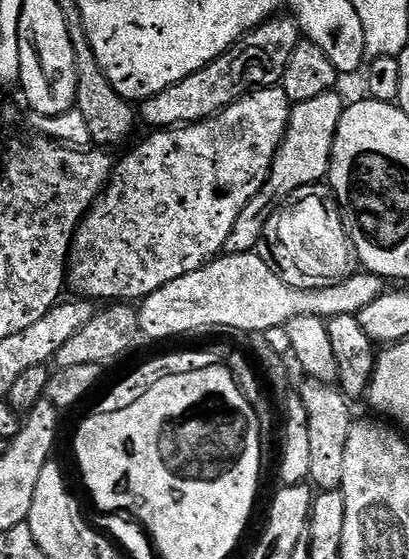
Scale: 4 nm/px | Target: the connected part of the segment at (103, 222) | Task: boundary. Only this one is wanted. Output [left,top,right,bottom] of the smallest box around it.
[69,87,292,303]

